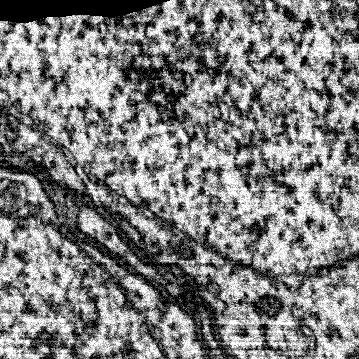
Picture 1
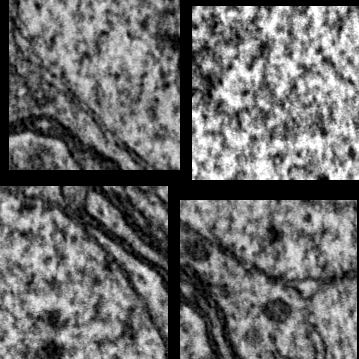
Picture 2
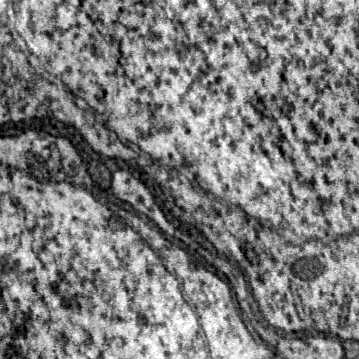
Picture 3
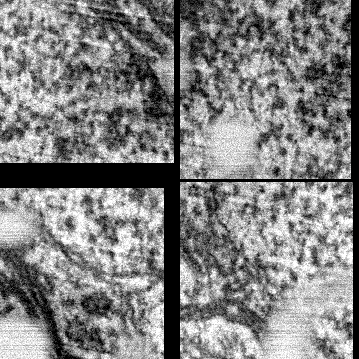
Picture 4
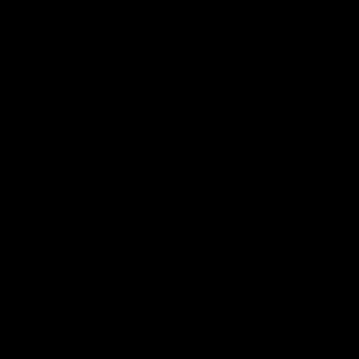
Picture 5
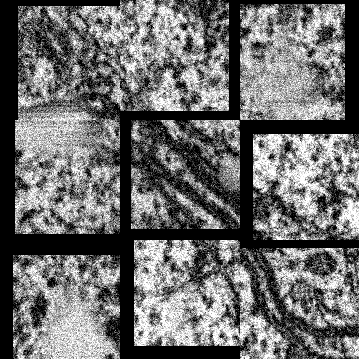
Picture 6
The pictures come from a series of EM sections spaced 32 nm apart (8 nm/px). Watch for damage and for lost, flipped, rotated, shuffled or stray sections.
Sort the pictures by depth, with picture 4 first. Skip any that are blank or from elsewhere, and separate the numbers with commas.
4, 6, 2, 1, 3

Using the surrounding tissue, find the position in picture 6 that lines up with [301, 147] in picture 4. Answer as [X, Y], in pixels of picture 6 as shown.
[315, 111]

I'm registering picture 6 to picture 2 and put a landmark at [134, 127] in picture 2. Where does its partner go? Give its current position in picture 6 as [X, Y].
[160, 93]

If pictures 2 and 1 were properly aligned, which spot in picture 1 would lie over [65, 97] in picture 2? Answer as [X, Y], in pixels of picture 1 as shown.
[34, 133]

